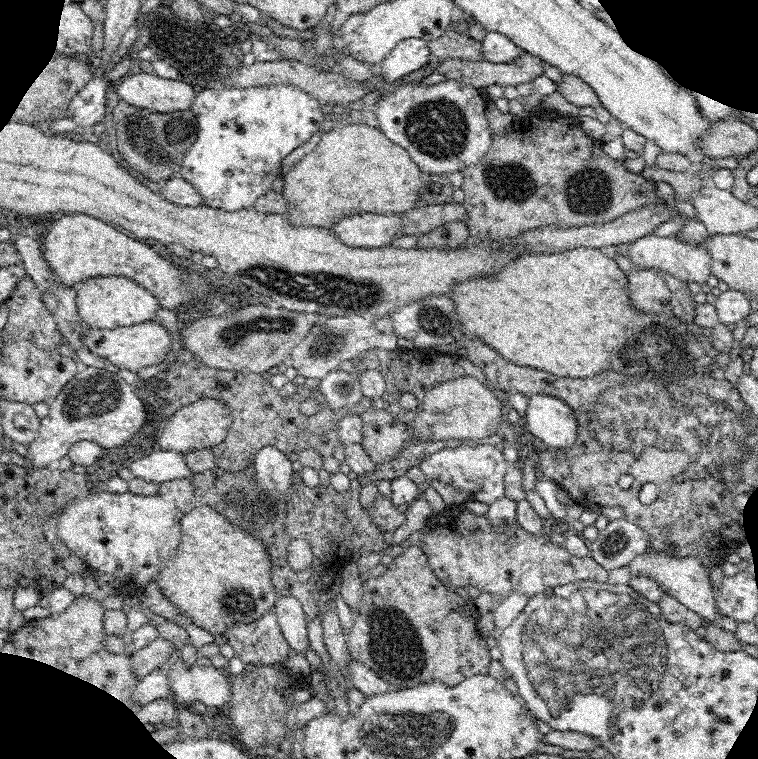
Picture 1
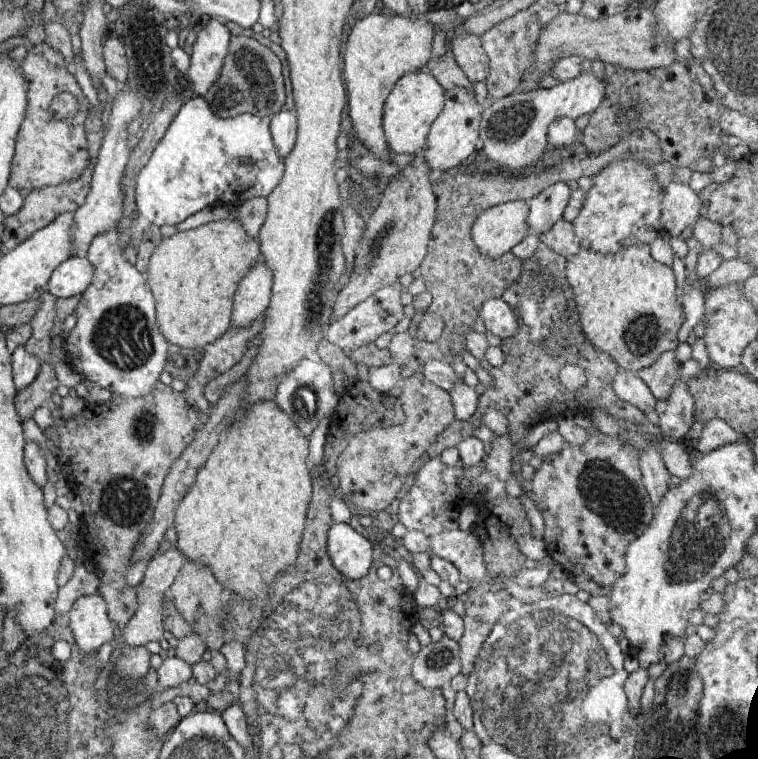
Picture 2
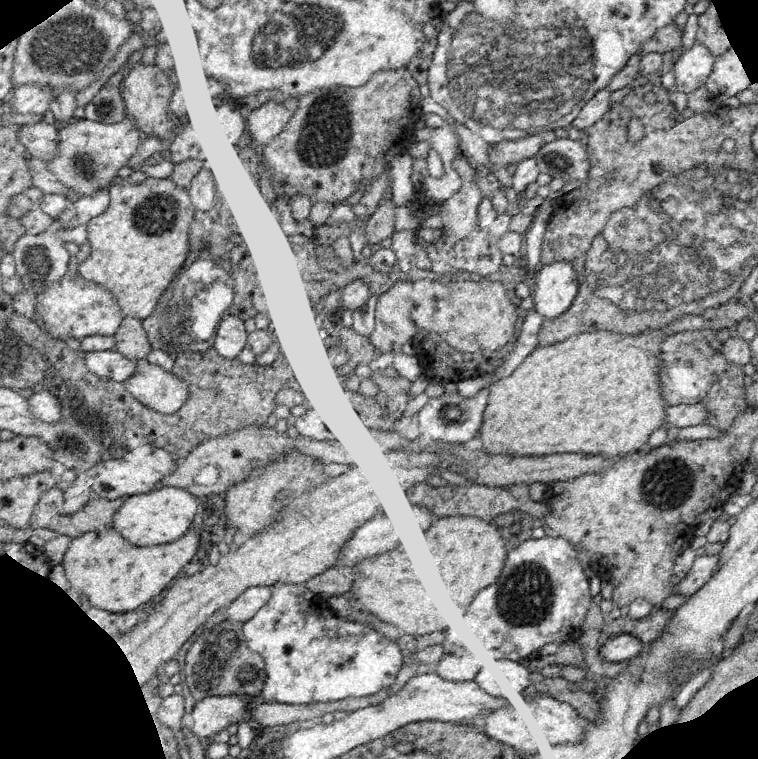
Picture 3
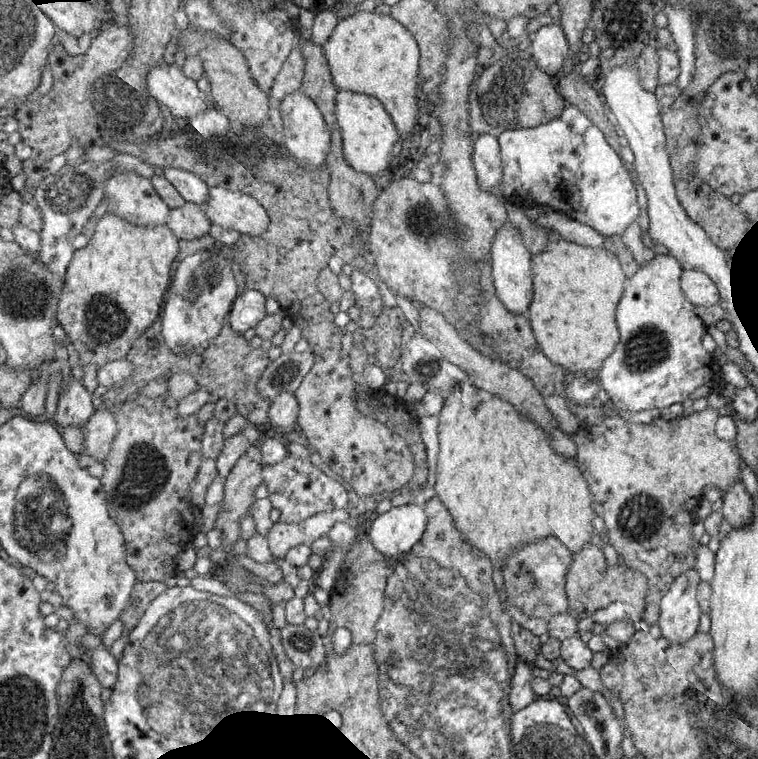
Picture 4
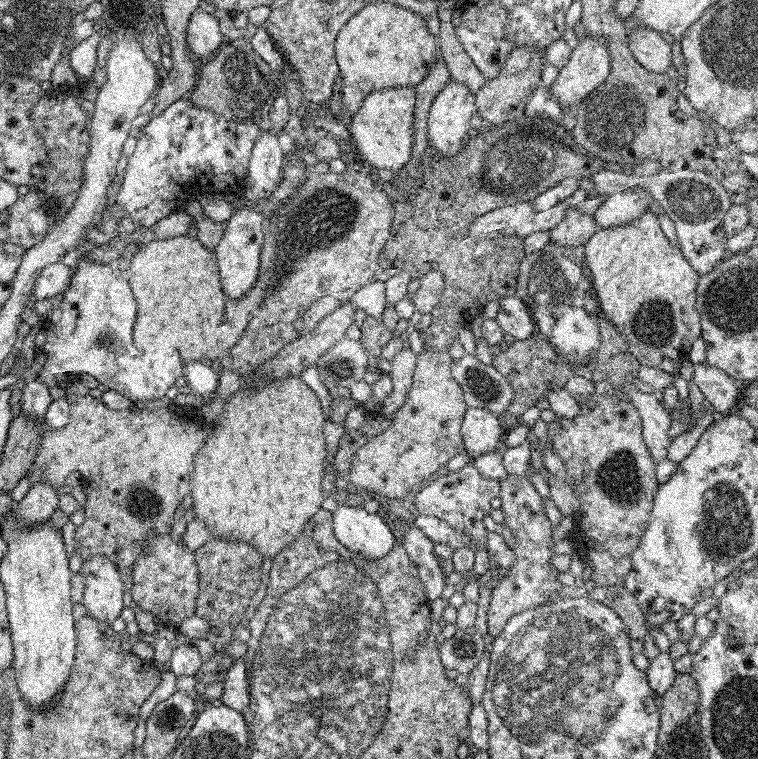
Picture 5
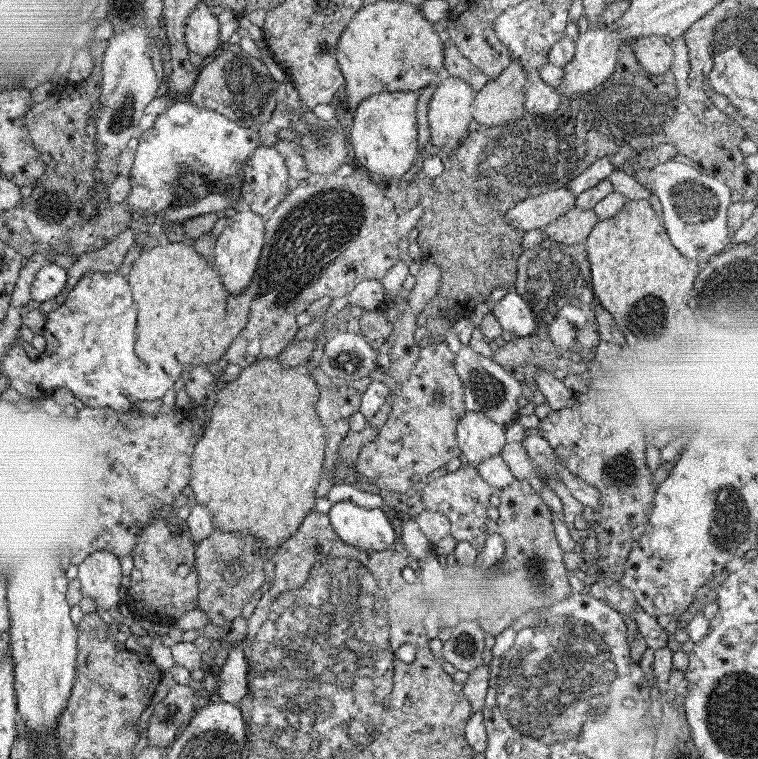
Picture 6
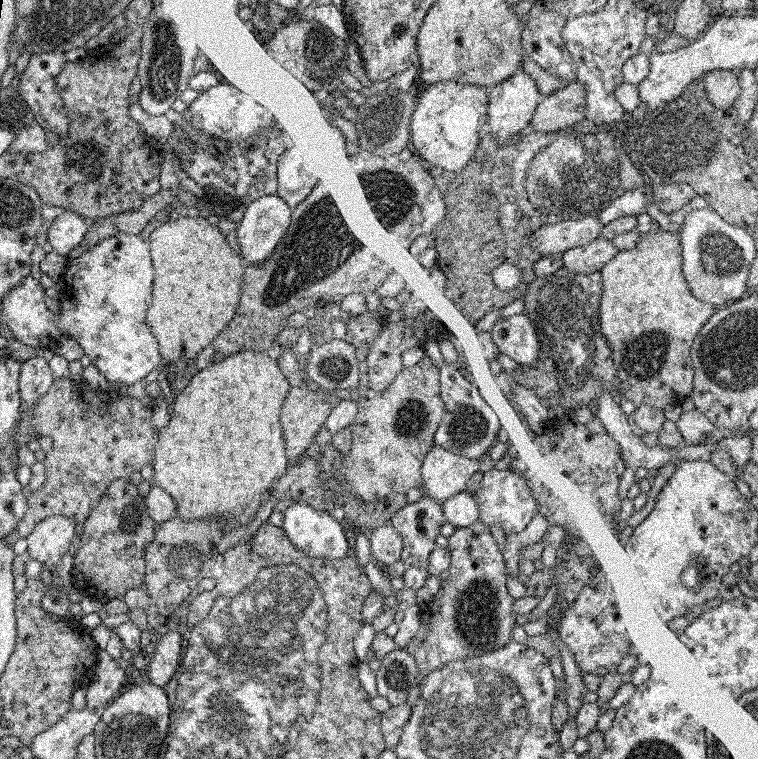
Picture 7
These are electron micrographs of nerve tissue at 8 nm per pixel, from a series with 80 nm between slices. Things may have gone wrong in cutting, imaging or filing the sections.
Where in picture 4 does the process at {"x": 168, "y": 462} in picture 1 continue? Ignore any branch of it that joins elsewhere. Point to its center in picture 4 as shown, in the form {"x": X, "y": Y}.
{"x": 193, "y": 191}

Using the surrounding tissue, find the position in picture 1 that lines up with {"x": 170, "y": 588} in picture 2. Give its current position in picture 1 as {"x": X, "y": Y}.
{"x": 652, "y": 269}

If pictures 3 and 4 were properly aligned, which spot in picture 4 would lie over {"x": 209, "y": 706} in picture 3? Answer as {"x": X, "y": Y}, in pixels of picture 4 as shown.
{"x": 543, "y": 57}

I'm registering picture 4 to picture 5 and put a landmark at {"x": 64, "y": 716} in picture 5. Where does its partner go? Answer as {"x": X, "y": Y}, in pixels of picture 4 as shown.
{"x": 696, "y": 710}

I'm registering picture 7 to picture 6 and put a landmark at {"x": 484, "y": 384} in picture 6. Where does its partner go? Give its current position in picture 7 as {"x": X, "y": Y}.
{"x": 463, "y": 410}

